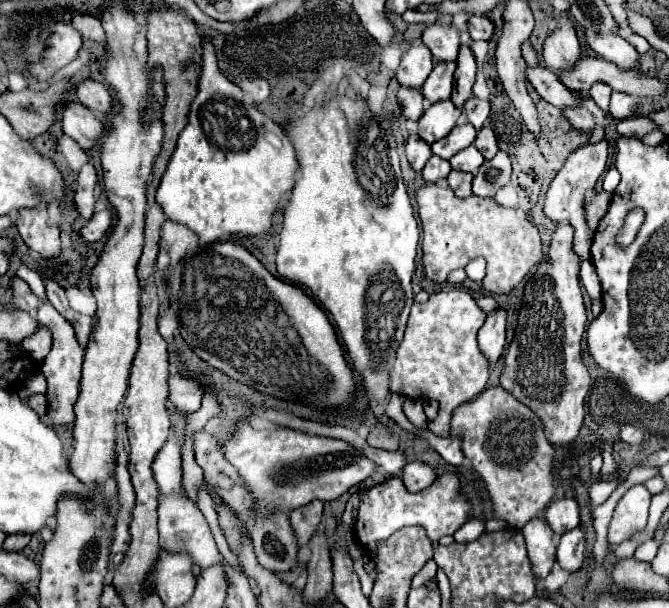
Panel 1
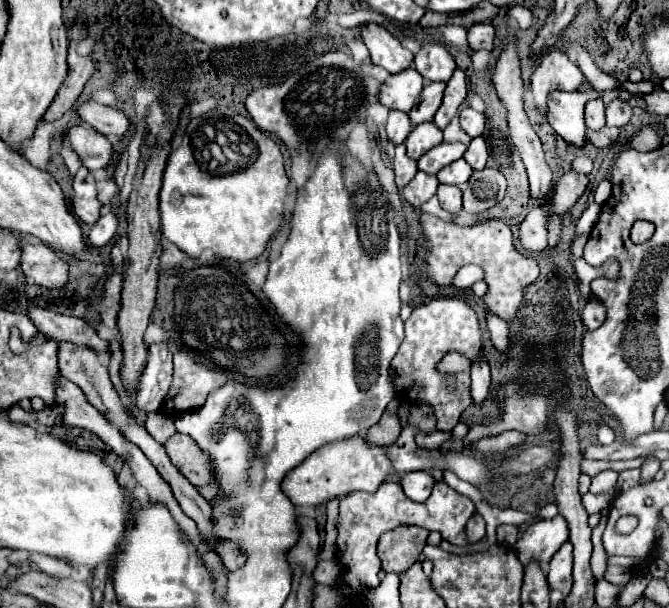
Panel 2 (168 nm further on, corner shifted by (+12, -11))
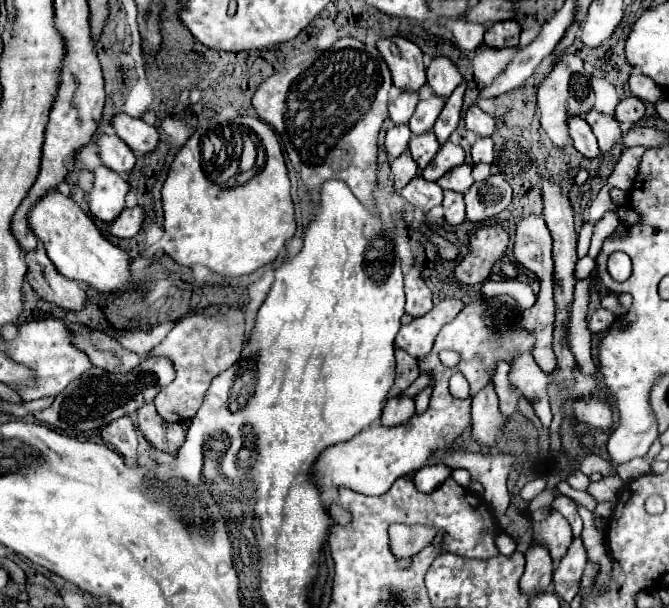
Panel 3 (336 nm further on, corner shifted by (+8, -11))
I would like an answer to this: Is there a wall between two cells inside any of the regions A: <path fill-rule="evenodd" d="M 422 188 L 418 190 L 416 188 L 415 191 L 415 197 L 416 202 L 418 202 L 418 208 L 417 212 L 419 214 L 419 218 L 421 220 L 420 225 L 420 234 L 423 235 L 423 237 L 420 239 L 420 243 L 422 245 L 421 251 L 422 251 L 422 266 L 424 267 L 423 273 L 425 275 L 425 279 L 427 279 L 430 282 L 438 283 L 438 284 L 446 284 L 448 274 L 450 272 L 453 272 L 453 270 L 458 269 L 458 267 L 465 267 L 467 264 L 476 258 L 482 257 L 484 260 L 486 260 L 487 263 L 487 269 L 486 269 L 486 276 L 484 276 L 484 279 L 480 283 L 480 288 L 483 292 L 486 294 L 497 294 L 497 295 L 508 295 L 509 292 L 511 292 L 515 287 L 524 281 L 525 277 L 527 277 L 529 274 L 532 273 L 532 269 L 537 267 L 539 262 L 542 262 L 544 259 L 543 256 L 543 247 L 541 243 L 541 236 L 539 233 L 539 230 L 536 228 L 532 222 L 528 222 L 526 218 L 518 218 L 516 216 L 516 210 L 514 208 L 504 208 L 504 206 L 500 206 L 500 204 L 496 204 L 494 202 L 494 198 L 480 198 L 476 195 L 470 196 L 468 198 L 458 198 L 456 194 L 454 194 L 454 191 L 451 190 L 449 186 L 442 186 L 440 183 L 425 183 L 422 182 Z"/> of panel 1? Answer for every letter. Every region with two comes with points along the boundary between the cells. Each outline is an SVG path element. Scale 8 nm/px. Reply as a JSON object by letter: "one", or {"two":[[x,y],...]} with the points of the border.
{"A":"one"}

